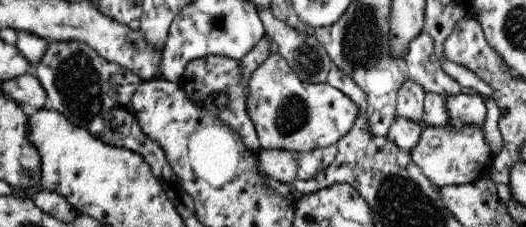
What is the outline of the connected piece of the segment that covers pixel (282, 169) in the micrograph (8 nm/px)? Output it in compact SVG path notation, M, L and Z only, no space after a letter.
M259 149L257 154L261 169L269 178L283 184L298 178L298 153L295 151Z

